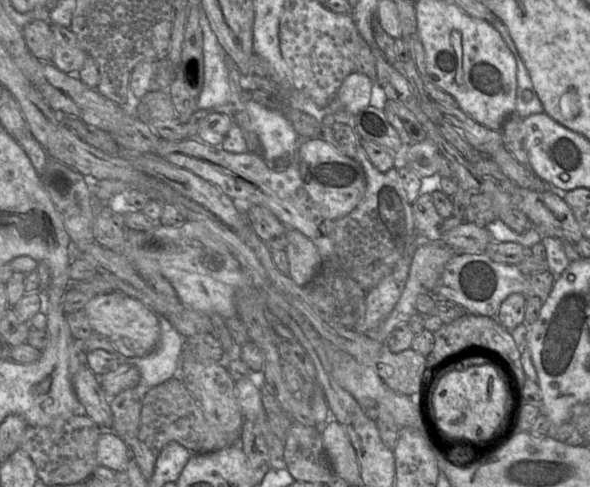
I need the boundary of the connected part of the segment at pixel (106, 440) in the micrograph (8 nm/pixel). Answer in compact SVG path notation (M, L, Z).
M102 430L97 442L98 465L123 471L131 460L131 450L113 430Z

